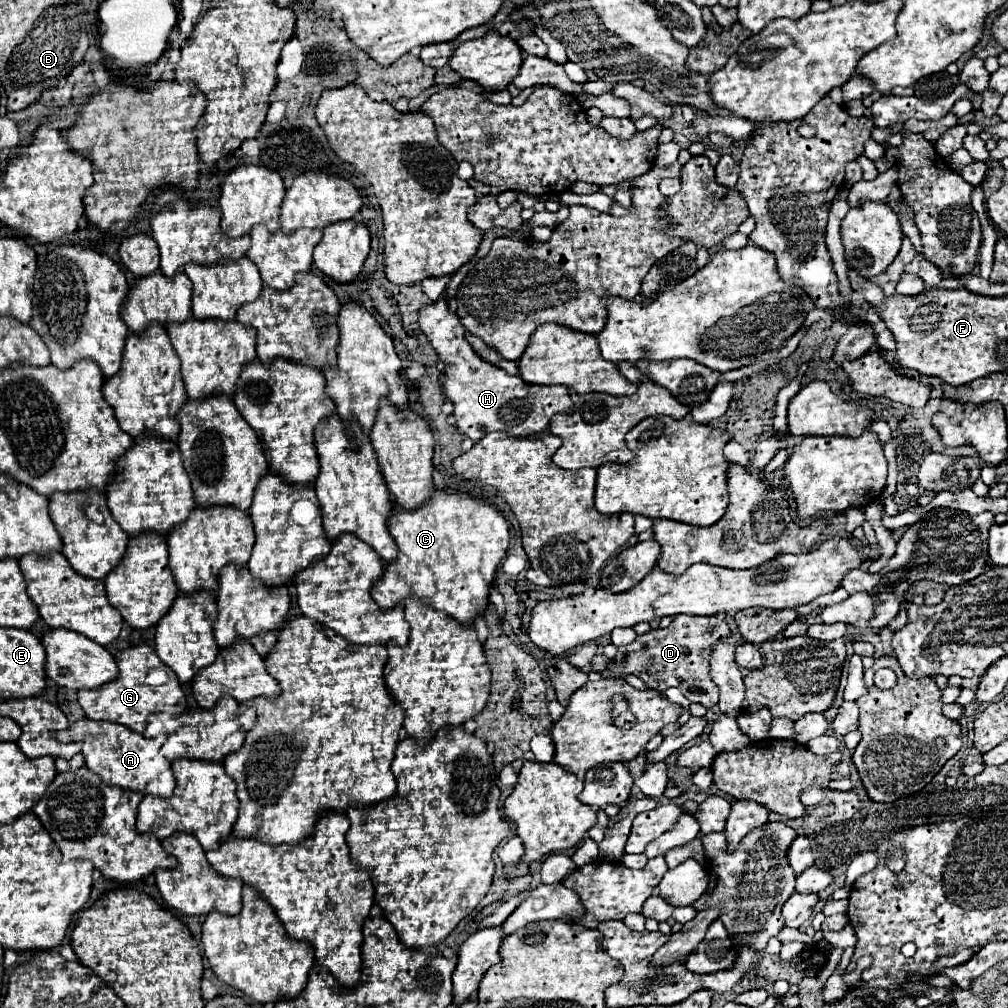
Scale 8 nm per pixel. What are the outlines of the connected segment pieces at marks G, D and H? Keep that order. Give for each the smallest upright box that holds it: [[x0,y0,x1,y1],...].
[[79,643,185,733],[607,615,729,709],[419,297,573,441]]

